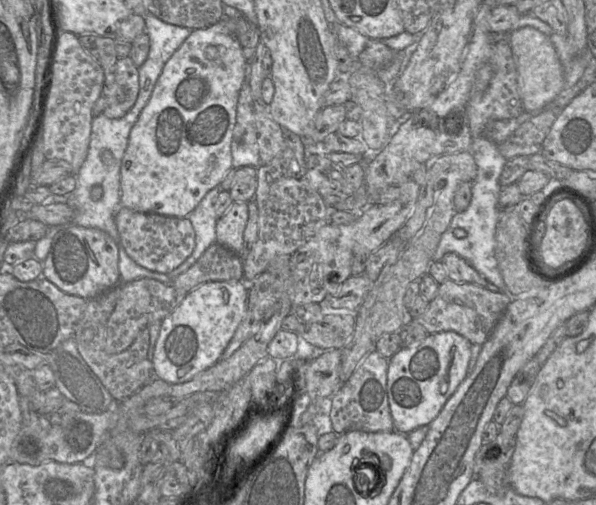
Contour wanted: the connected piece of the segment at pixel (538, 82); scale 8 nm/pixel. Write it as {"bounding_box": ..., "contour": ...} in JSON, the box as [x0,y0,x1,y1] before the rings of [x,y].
{"bounding_box":[508,26,564,113],"contour":[[[531,26],[511,31],[508,41],[517,67],[517,83],[524,111],[536,113],[549,105],[564,89],[561,62],[550,37]]]}

